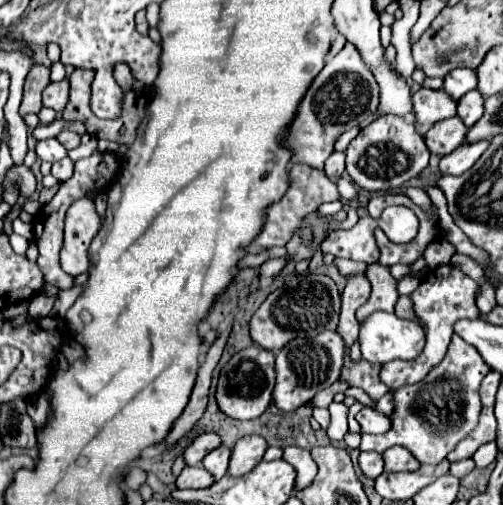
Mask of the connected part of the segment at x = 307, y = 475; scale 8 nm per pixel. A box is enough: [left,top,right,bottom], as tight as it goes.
[282,446,316,488]

